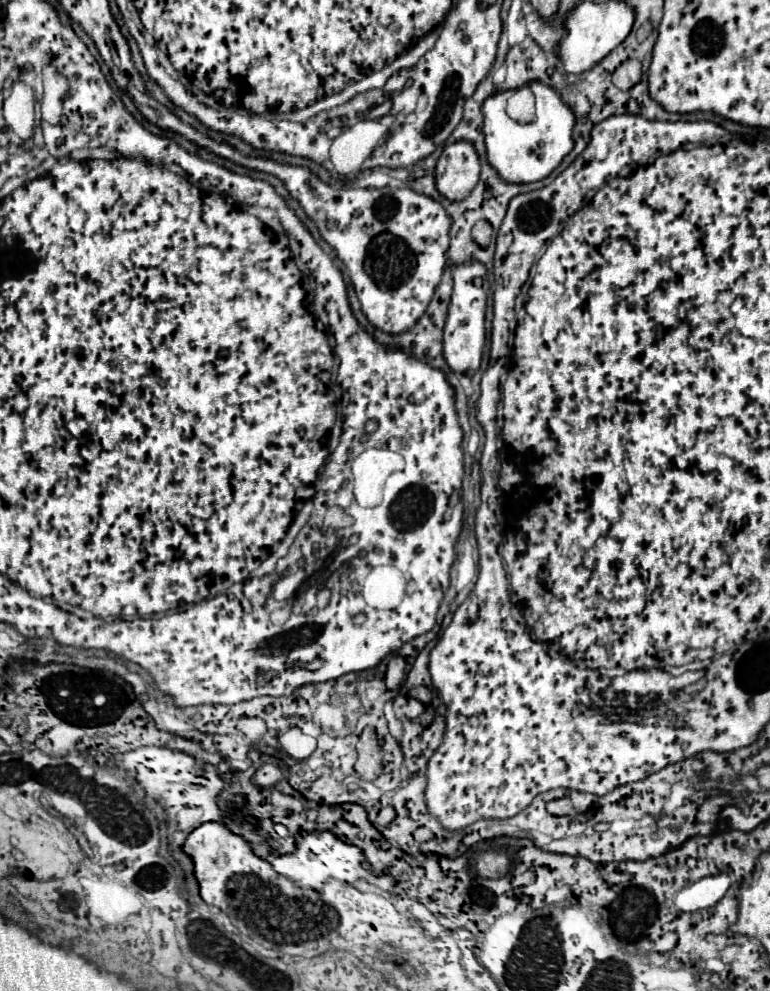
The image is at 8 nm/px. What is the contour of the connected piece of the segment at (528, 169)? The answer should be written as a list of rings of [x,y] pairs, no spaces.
[[[531,82],[531,90],[537,102],[537,122],[529,126],[521,126],[505,114],[505,102],[511,94],[509,90],[495,92],[483,102],[483,134],[487,146],[487,160],[507,182],[537,182],[547,178],[575,146],[575,114],[571,106],[561,100],[559,92],[553,86],[547,86],[543,82]]]

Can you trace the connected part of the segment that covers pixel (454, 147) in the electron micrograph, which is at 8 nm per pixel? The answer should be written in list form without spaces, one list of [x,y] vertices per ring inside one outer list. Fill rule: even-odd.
[[[453,142],[445,146],[435,168],[437,190],[449,200],[465,198],[479,182],[479,156],[471,142]]]

